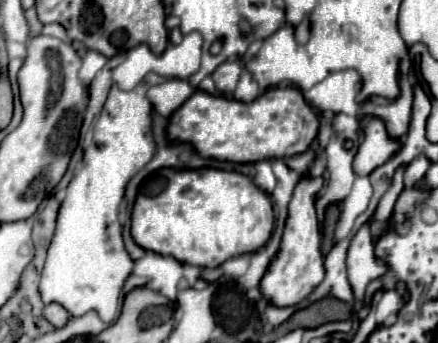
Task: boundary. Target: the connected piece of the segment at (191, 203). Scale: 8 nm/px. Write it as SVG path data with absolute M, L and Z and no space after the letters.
M161 169L149 175L139 189L131 217L131 235L137 245L153 253L171 255L197 267L219 267L231 257L261 249L271 237L273 221L269 195L241 173L221 169Z

